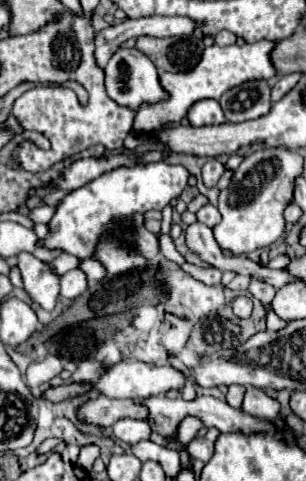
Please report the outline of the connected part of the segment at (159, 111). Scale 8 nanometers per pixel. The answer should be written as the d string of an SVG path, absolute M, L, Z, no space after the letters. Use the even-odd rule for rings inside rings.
M262 39L256 43L244 43L244 45L228 45L228 47L220 47L220 45L212 45L206 47L200 63L188 71L188 73L164 73L160 77L164 89L170 93L168 101L160 101L156 105L142 105L140 111L134 117L134 131L126 137L124 141L124 149L132 151L134 147L138 147L140 143L144 143L148 139L148 135L168 123L180 123L190 105L200 101L200 99L220 99L222 93L226 93L228 89L234 89L238 85L242 85L244 81L268 81L274 75L278 75L276 67L272 65L270 53L274 49L274 41ZM136 131L144 133L142 137L136 137Z

